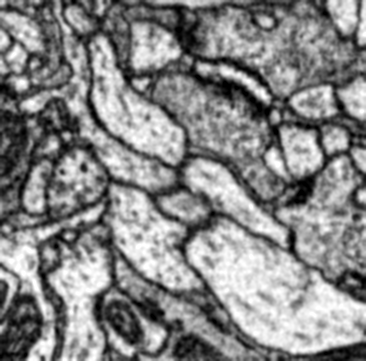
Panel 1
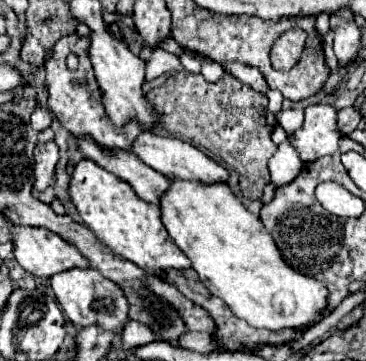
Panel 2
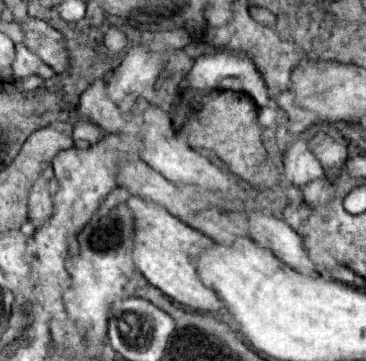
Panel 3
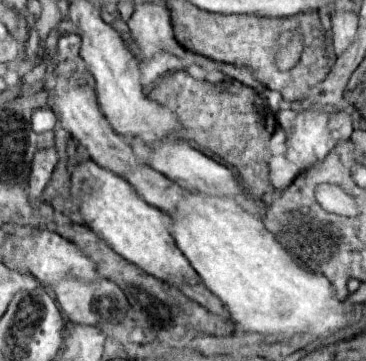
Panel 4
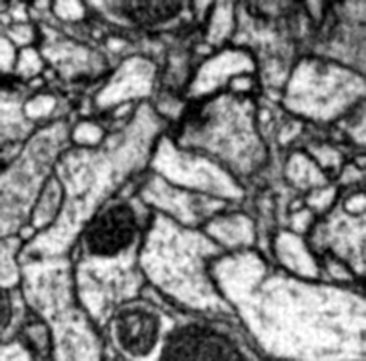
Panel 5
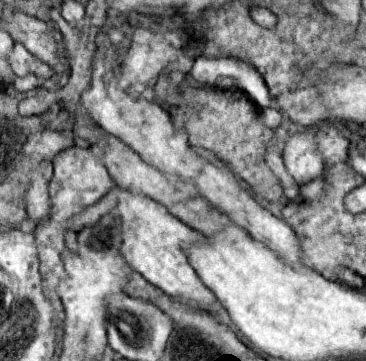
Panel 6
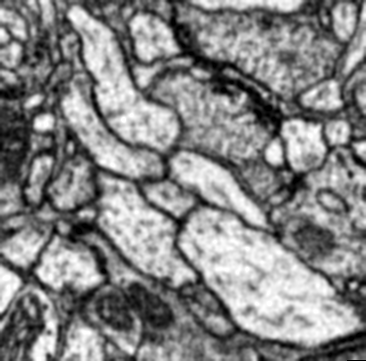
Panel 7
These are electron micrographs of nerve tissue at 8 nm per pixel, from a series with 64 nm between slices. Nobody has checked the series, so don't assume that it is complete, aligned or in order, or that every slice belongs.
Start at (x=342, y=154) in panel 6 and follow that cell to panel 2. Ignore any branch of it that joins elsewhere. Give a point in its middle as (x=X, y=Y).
(x=348, y=120)

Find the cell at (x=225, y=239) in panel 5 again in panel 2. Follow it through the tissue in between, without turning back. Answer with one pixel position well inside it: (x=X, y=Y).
(x=150, y=185)

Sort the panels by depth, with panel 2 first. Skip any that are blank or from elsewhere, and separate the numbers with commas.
2, 4, 7, 1, 6, 3, 5

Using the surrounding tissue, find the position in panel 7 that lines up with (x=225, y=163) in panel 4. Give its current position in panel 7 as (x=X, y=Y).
(x=225, y=163)

